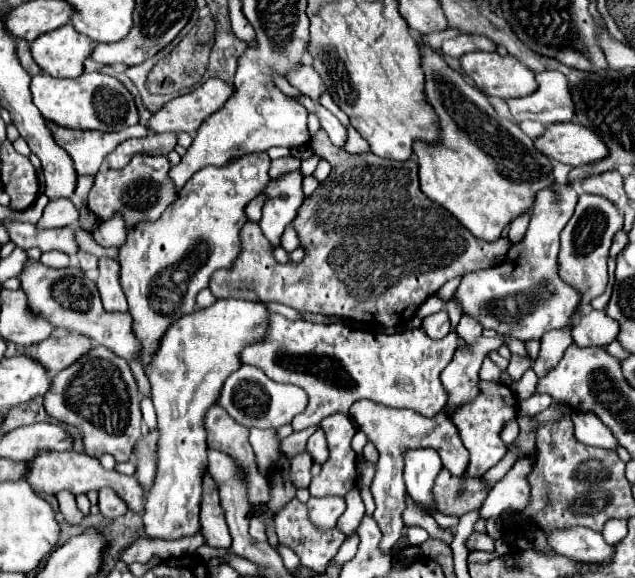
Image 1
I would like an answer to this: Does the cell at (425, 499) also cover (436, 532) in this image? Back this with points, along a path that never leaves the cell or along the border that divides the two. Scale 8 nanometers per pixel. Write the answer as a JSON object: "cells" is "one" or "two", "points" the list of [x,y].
{"cells":"two","points":[[407,494],[444,529]]}

